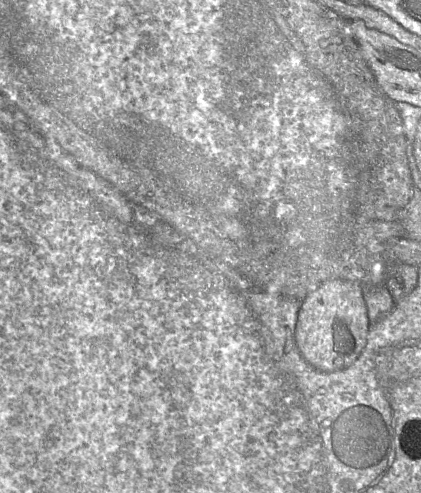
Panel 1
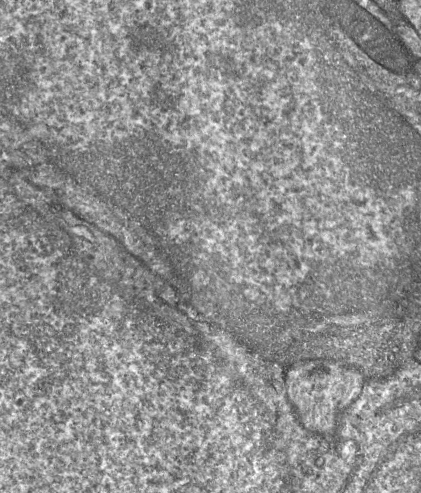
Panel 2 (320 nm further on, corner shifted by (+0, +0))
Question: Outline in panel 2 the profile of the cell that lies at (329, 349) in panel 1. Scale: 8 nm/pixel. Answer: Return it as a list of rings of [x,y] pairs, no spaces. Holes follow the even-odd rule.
[[[326,359],[293,363],[285,374],[287,397],[299,421],[308,431],[325,436],[335,432],[339,415],[359,397],[365,380],[359,370]]]

